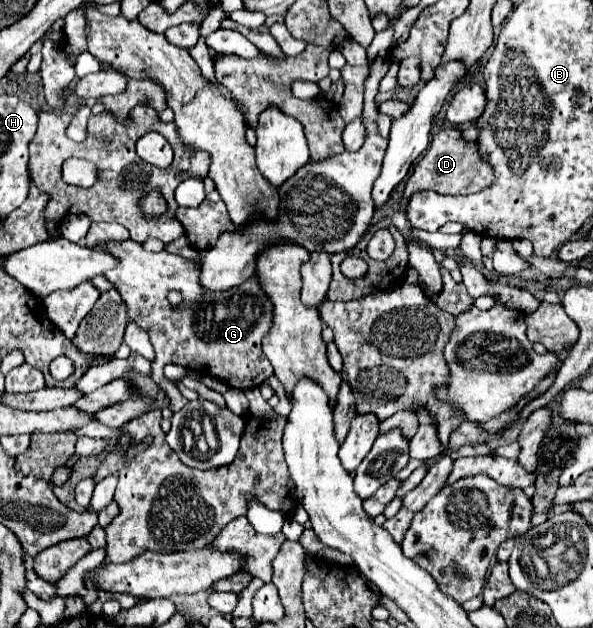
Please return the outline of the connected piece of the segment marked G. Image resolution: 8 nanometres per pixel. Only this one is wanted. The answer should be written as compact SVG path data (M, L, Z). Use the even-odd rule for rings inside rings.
M132 239L108 243L104 249L120 259L120 265L104 277L120 291L128 305L130 319L150 335L156 353L150 373L152 379L160 377L168 363L182 365L200 375L206 375L208 371L228 387L242 391L260 387L264 379L274 375L272 363L262 351L262 339L268 335L268 329L272 329L272 301L268 301L264 289L260 289L256 275L236 289L208 293L208 289L200 285L202 263L184 261L184 257L168 251L144 251L142 245ZM170 289L176 289L182 295L180 309L168 305Z

